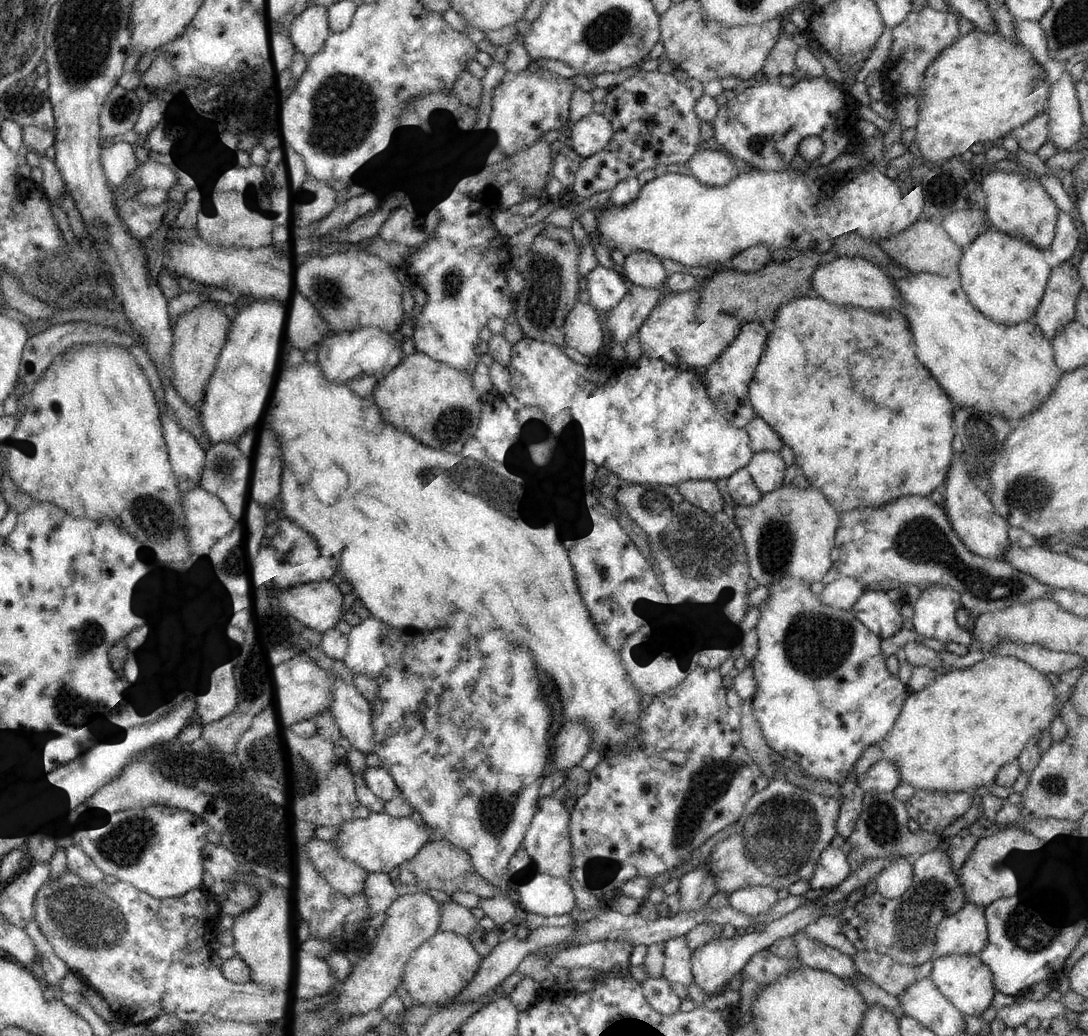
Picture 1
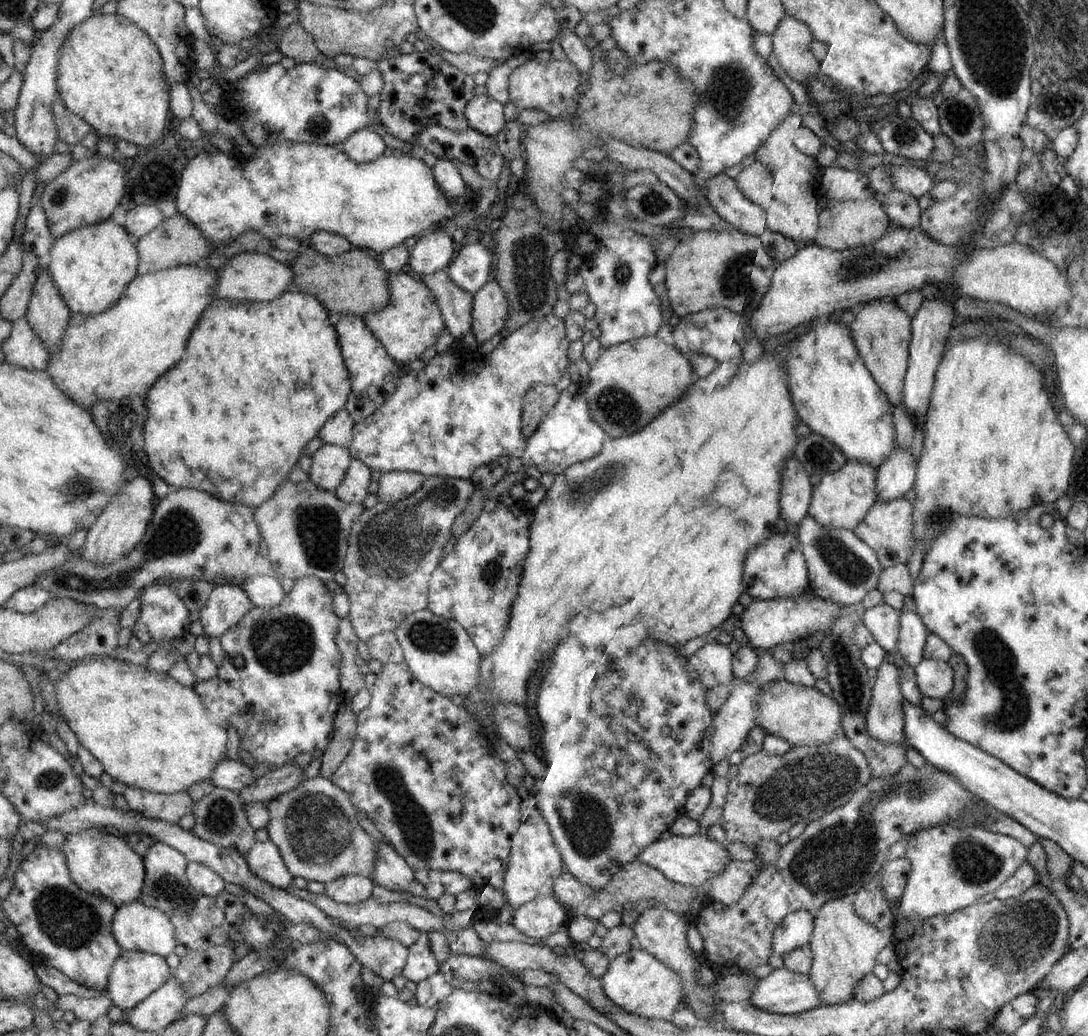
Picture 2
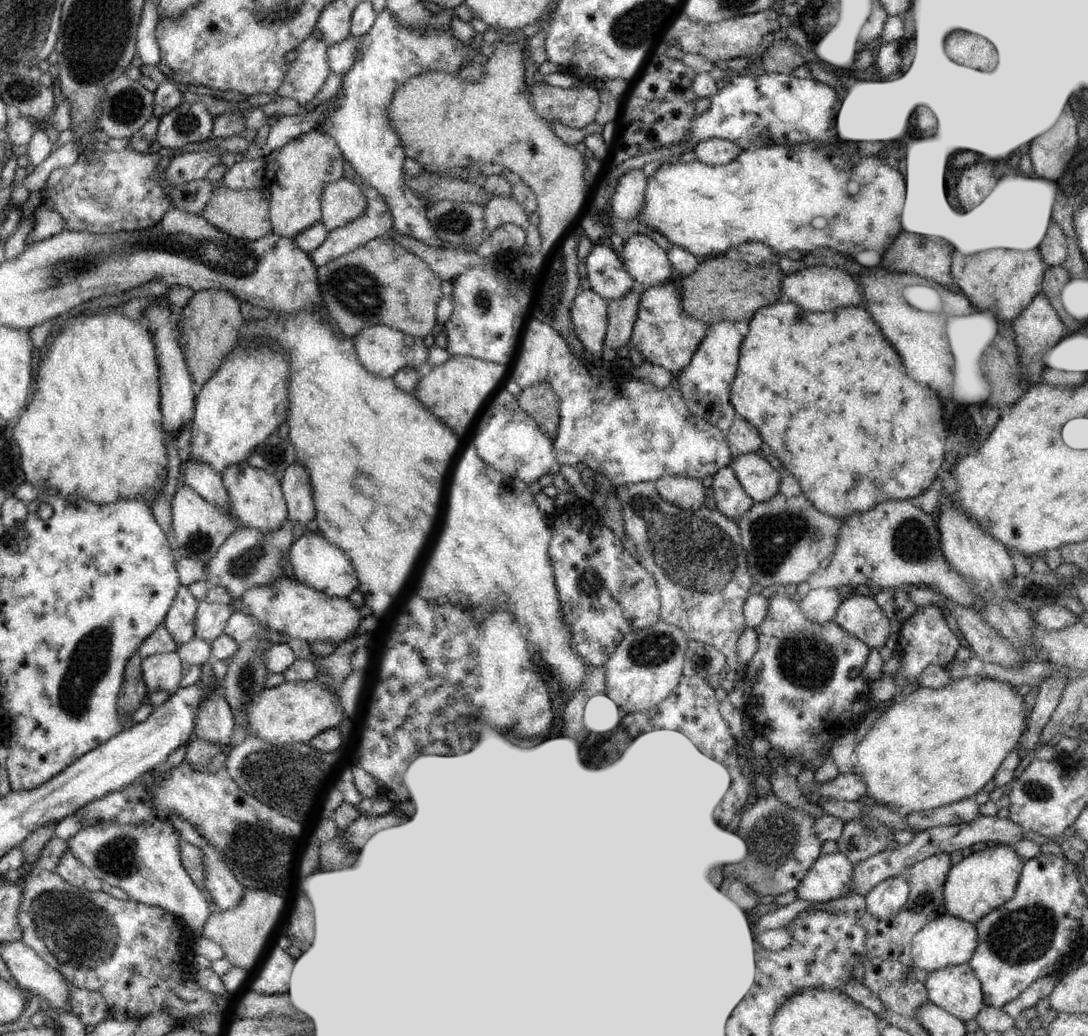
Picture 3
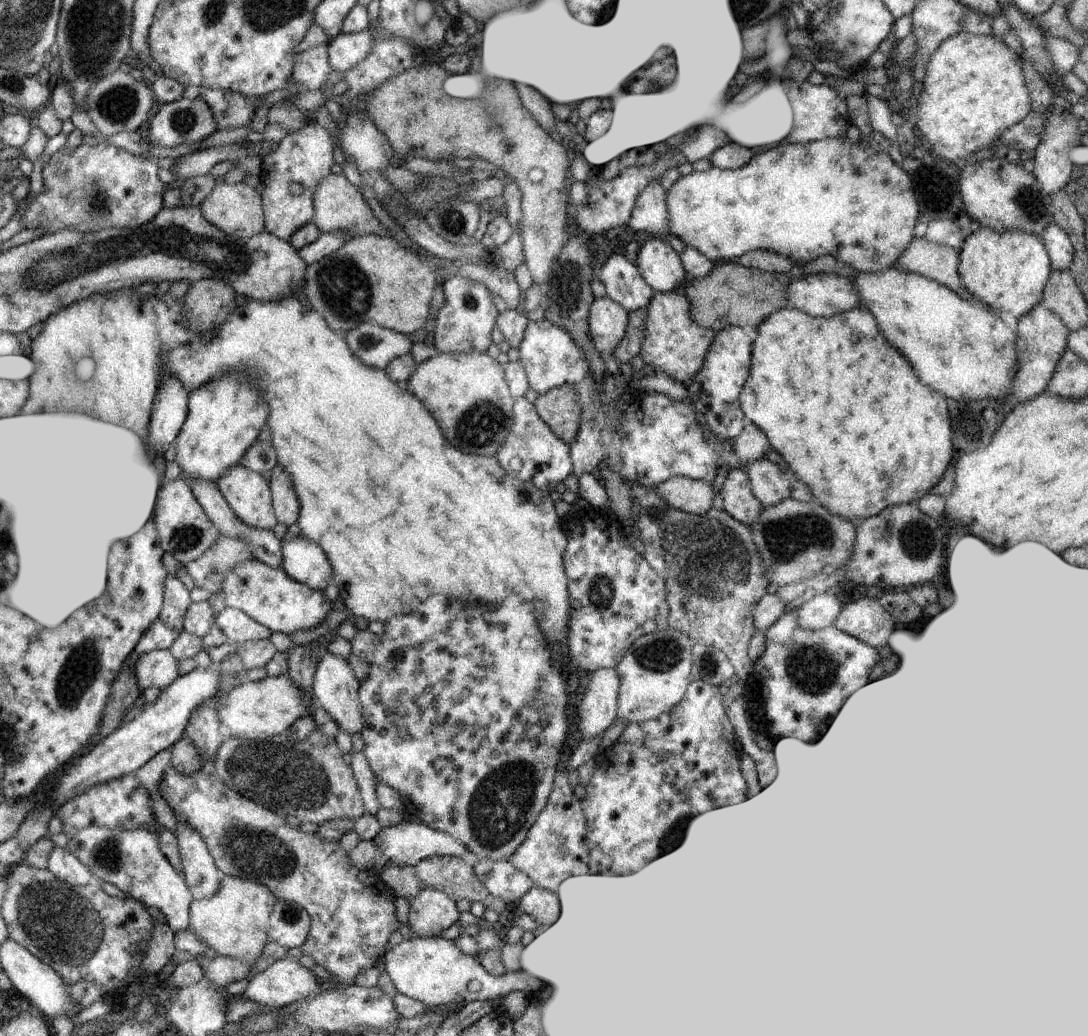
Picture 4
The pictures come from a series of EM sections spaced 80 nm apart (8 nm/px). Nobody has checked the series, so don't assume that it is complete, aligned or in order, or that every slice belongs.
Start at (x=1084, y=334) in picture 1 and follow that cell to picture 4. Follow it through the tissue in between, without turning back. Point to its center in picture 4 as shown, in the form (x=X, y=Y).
(x=1074, y=379)

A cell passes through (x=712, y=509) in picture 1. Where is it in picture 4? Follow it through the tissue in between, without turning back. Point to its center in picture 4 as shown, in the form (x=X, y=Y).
(x=693, y=497)

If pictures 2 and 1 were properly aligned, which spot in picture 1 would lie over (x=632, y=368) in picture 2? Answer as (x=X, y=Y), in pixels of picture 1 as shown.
(x=440, y=387)

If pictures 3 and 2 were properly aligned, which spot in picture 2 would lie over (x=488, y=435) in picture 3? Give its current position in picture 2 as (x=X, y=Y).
(x=586, y=430)

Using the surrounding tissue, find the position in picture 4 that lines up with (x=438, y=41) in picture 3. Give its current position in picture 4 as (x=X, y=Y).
(x=431, y=38)

